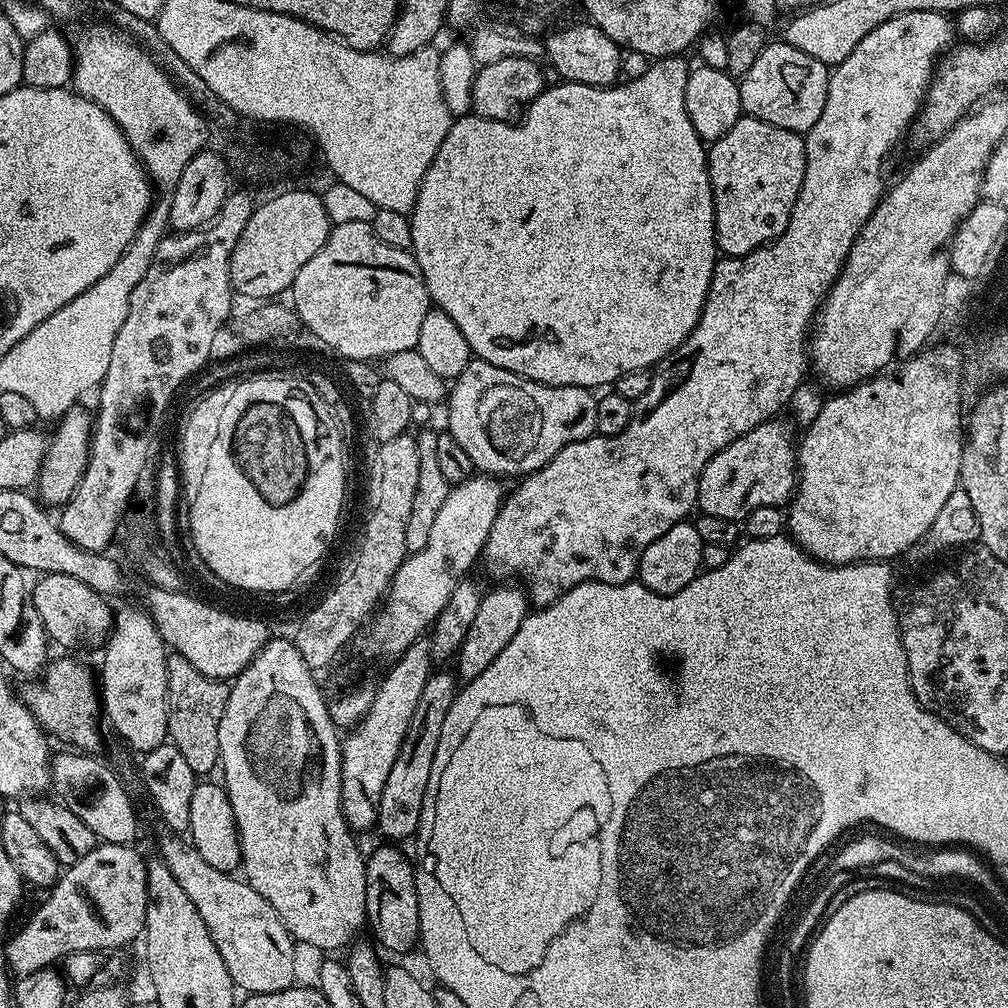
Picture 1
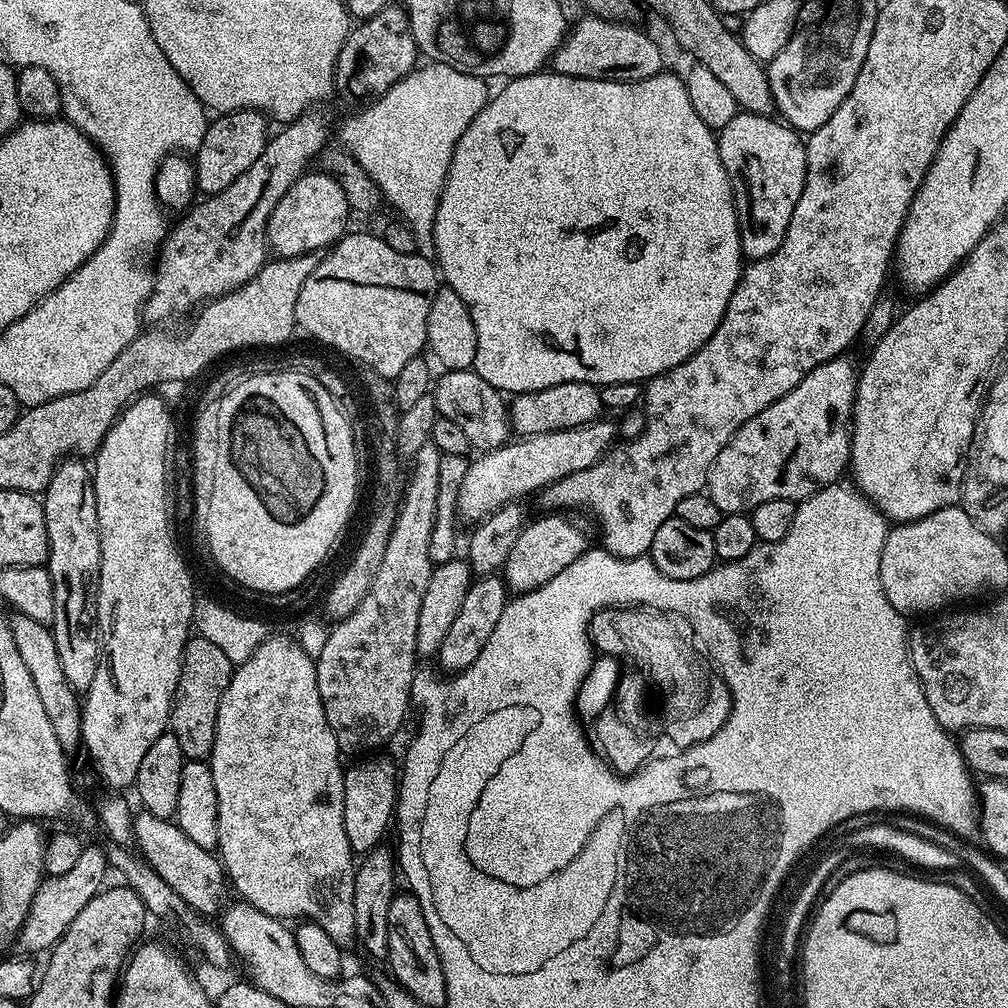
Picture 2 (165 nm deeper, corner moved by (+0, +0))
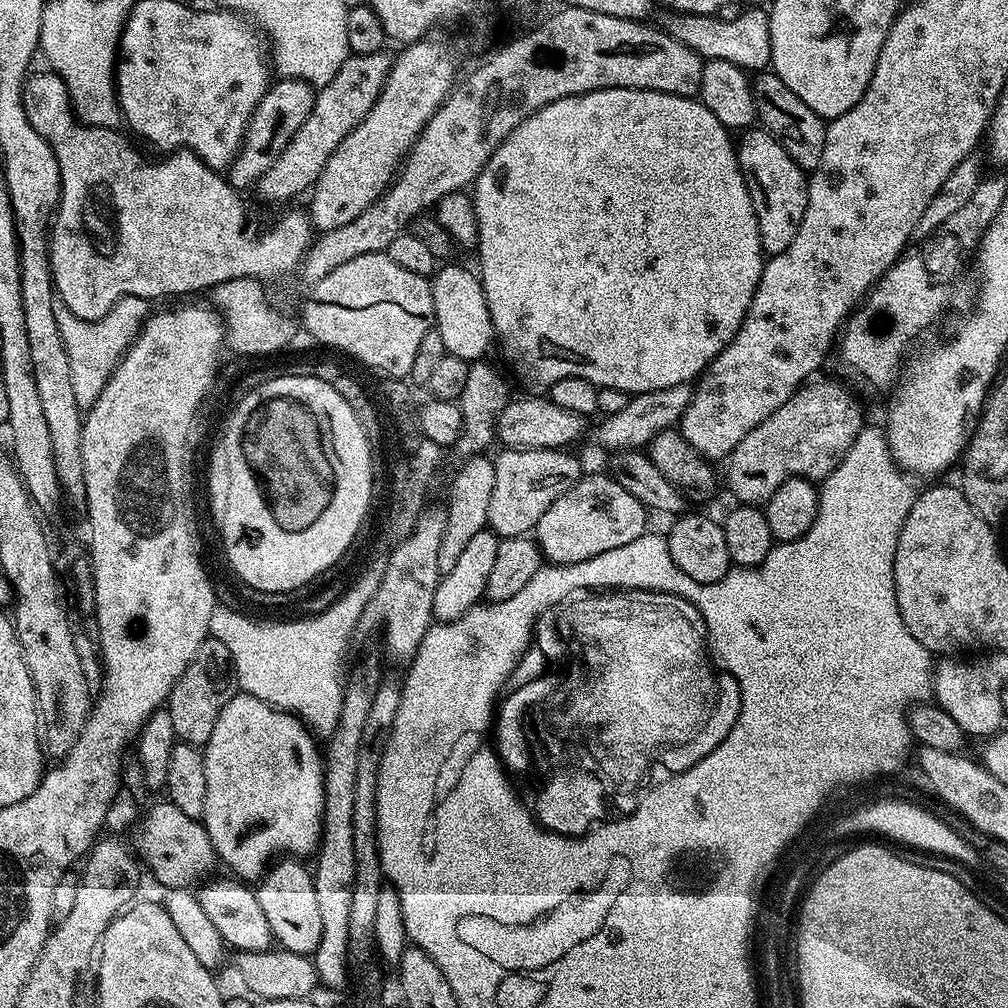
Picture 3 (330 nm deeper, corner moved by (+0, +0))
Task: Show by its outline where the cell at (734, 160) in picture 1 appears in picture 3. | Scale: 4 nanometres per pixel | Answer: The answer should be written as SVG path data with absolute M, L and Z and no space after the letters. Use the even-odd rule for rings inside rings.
M748 130L743 133L744 136L735 145L736 161L742 170L742 178L750 190L750 202L754 202L754 214L758 218L758 230L760 231L760 241L768 256L777 256L790 242L794 242L794 234L802 222L802 214L806 214L806 202L808 201L808 181L806 179L805 169L799 168L786 154L786 150L779 144L773 136L766 131L757 130L752 132Z

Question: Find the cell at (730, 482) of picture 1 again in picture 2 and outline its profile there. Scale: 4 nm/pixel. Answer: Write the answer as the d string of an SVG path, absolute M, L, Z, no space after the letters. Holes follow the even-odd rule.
M841 354L819 364L790 394L750 418L722 446L708 475L706 491L721 514L751 513L770 498L802 501L845 475L852 454L852 411L858 364Z

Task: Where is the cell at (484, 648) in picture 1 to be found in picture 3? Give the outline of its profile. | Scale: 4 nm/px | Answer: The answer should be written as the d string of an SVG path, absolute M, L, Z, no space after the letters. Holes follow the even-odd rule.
M584 474L577 484L570 486L570 490L550 502L550 510L538 518L534 539L548 564L586 562L586 558L594 558L594 554L618 550L618 546L626 546L626 542L634 542L634 538L643 536L649 527L648 516L649 509L638 502L634 494L622 490L611 476Z

